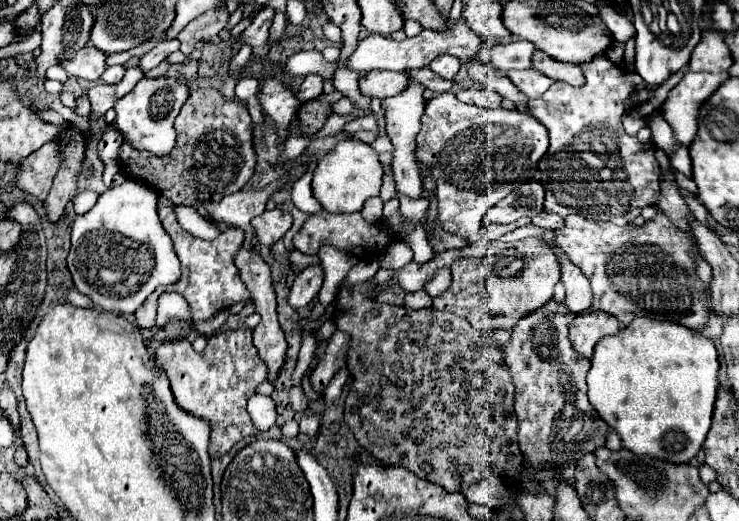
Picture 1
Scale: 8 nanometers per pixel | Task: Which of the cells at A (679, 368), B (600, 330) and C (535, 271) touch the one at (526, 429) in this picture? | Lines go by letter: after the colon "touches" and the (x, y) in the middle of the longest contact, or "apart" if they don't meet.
A: touches (591, 402)
B: touches (571, 342)
C: touches (531, 311)

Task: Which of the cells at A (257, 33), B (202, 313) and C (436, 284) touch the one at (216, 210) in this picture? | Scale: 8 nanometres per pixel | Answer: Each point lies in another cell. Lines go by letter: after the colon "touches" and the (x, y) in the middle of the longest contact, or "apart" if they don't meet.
A: apart
B: touches (241, 229)
C: apart

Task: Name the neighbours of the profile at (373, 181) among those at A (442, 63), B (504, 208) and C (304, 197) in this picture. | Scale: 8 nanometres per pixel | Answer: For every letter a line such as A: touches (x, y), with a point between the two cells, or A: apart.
A: apart
B: apart
C: touches (311, 186)

